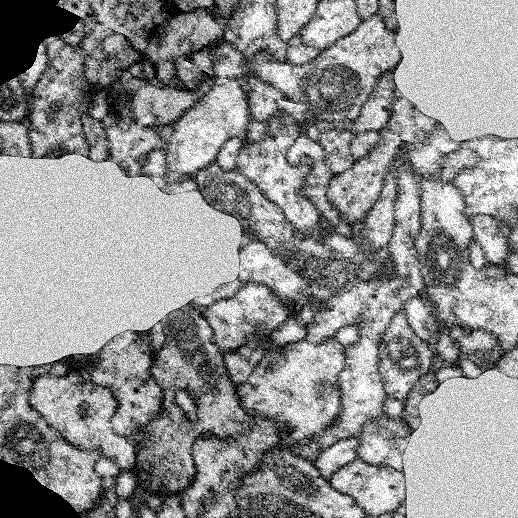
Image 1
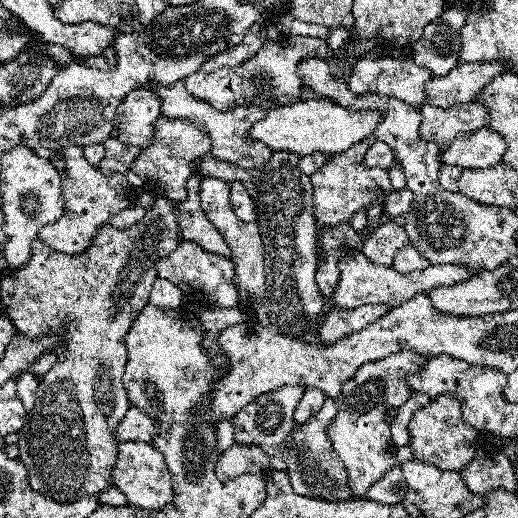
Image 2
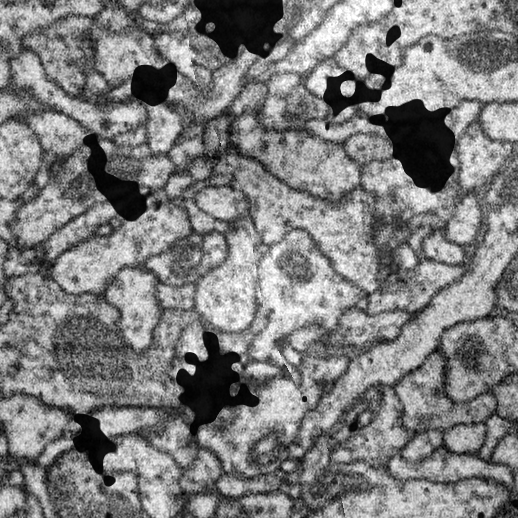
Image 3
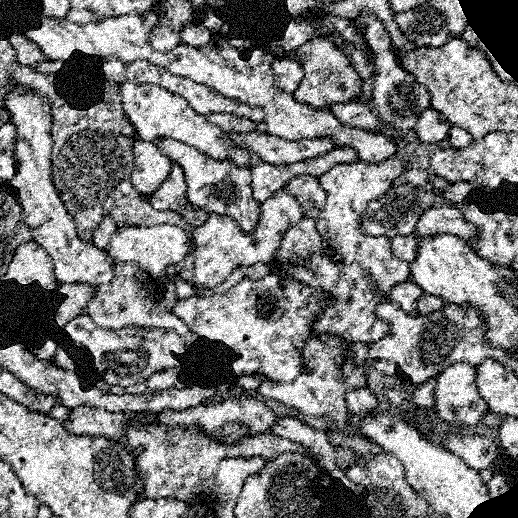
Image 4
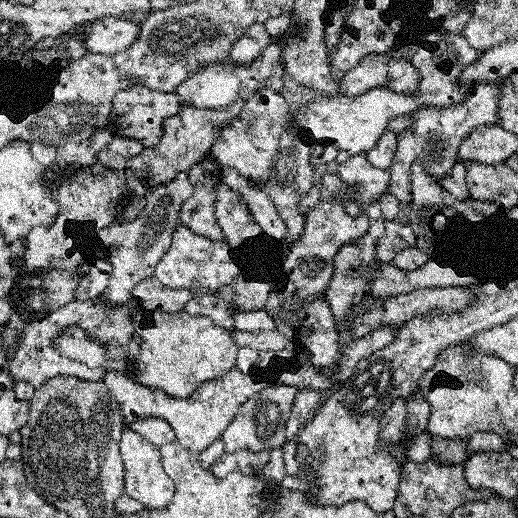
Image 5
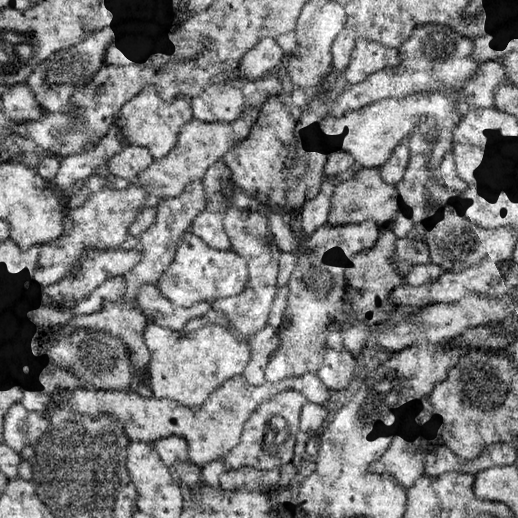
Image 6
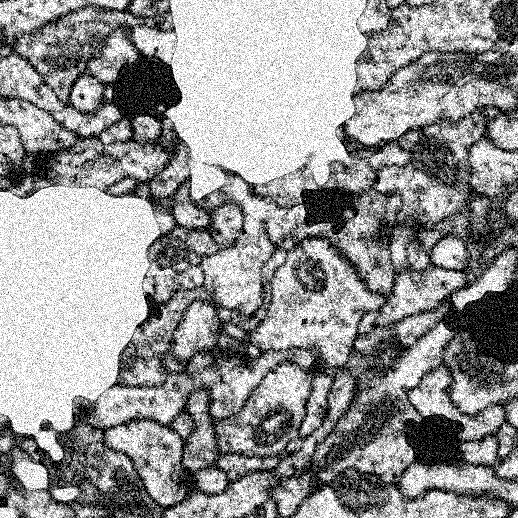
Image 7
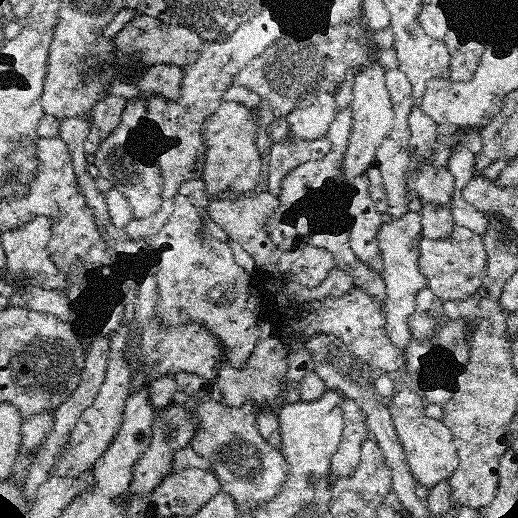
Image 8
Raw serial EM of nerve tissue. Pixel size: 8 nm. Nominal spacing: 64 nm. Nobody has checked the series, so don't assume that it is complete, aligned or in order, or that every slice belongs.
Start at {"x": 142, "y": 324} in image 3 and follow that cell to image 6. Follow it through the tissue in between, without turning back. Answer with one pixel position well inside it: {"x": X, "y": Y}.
{"x": 116, "y": 318}

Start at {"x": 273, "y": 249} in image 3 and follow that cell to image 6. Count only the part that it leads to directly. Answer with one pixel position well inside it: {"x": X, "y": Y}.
{"x": 316, "y": 291}

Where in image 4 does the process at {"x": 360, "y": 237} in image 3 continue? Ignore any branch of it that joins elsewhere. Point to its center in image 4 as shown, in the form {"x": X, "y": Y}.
{"x": 351, "y": 315}

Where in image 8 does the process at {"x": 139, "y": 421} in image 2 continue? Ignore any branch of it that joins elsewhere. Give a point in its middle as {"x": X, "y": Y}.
{"x": 165, "y": 80}

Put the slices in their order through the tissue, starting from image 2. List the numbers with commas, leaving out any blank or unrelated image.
2, 1, 5, 6, 8, 4, 7, 3

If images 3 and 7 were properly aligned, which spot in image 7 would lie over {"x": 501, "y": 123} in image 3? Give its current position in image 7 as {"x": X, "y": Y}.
{"x": 516, "y": 130}

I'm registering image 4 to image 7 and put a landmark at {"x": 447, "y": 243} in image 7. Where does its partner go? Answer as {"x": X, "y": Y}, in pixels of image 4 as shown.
{"x": 371, "y": 398}

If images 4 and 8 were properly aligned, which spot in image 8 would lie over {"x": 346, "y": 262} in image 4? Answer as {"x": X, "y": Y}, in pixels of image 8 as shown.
{"x": 283, "y": 343}

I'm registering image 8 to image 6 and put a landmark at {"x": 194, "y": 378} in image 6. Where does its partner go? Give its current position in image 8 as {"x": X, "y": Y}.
{"x": 218, "y": 137}

